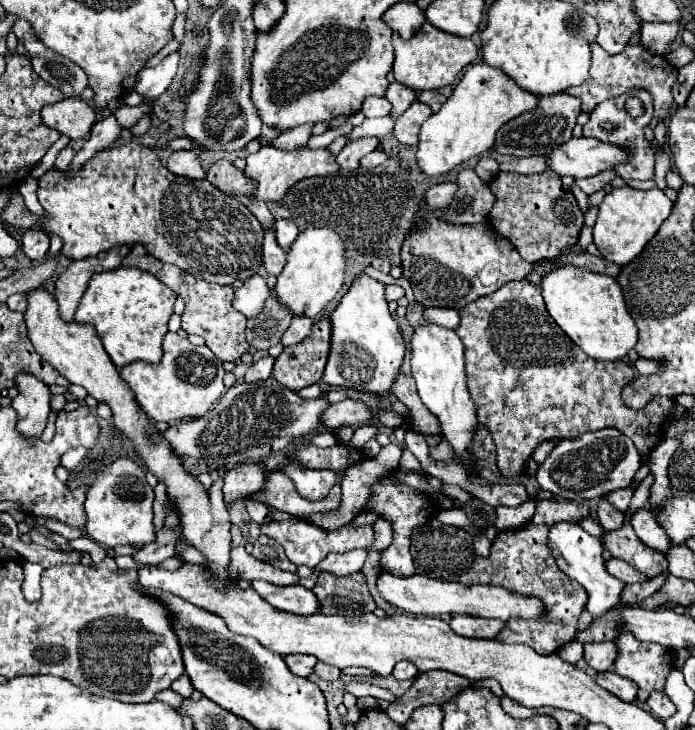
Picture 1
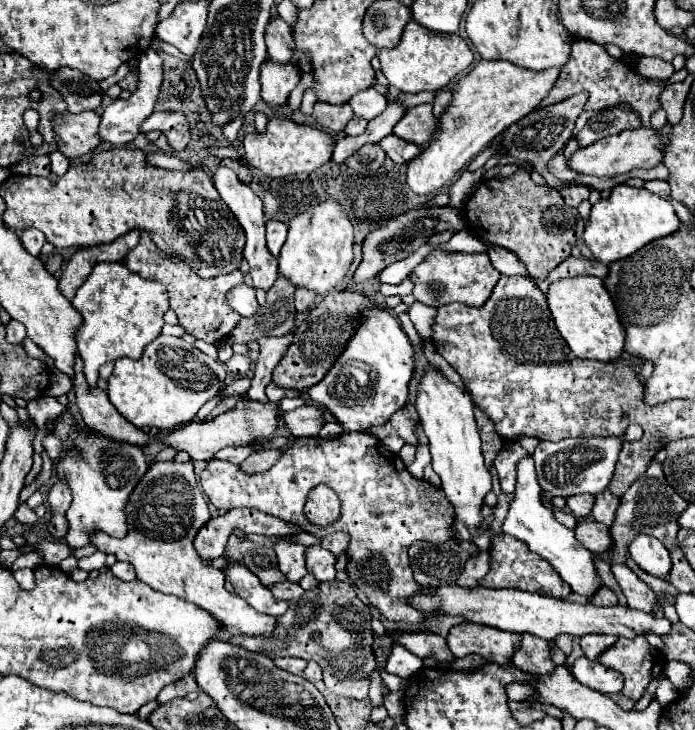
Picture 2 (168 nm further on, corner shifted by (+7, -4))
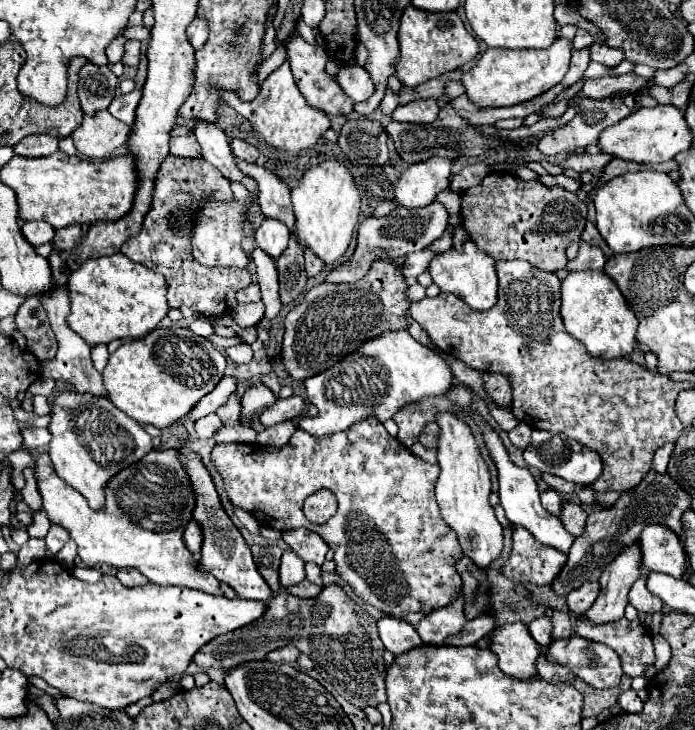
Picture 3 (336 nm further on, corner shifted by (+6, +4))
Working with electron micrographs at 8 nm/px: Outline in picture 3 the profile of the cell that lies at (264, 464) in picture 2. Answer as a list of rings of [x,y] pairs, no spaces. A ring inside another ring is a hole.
[[[285,422],[285,424],[277,424],[271,428],[265,428],[263,432],[257,434],[257,444],[259,446],[273,446],[273,448],[281,448],[289,442],[289,438],[295,432],[295,424],[293,422]]]

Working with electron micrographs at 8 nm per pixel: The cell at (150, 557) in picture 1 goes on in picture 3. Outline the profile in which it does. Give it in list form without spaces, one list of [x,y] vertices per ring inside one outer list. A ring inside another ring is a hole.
[[[121,568],[121,570],[117,570],[117,578],[119,578],[119,582],[121,584],[125,584],[125,586],[141,586],[141,584],[147,584],[149,580],[145,580],[145,576],[141,576],[137,570],[133,570],[133,568]]]

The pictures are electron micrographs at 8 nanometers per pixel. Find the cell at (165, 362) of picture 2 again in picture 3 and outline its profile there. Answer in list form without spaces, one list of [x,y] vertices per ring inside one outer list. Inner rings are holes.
[[[155,328],[145,338],[125,342],[117,348],[115,354],[109,356],[109,362],[103,370],[103,382],[109,390],[109,400],[119,410],[135,418],[141,426],[153,424],[159,430],[167,430],[173,424],[177,424],[183,416],[187,416],[193,410],[193,406],[217,386],[217,382],[225,374],[225,366],[225,354],[207,338],[195,336],[189,328]]]

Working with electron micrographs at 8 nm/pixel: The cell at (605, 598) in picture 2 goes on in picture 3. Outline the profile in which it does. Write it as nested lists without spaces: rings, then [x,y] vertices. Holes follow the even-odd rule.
[[[587,582],[585,586],[573,590],[573,592],[567,596],[569,610],[575,612],[575,614],[587,612],[587,610],[593,606],[595,598],[599,596],[599,590],[601,590],[601,588],[599,588],[599,582]]]

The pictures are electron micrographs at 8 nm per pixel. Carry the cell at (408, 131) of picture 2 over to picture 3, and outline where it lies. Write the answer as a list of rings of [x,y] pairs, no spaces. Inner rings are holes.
[[[433,98],[413,100],[393,112],[393,120],[397,122],[411,122],[411,124],[431,124],[439,116],[439,102]]]

